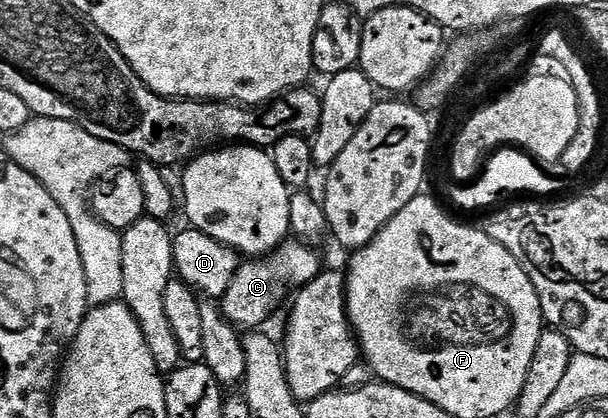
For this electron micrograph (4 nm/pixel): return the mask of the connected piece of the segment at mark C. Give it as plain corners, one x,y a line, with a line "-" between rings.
286,240
271,254
254,257
240,263
231,280
231,288
219,299
221,313
234,327
242,328
249,332
256,331
273,314
273,309
285,298
289,289
305,286
315,276
320,274
323,263
317,259
317,254
312,245
296,240

